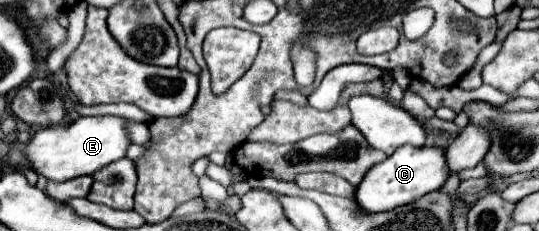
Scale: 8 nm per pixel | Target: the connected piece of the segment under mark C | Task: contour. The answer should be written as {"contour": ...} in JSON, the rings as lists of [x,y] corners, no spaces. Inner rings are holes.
{"contour":[[[401,146],[391,154],[387,160],[375,164],[373,168],[367,170],[365,178],[355,190],[355,202],[359,210],[367,214],[377,214],[377,212],[387,212],[399,206],[405,206],[409,202],[415,202],[417,198],[439,190],[443,182],[447,180],[447,170],[445,170],[445,158],[443,158],[443,148],[435,146]]]}

